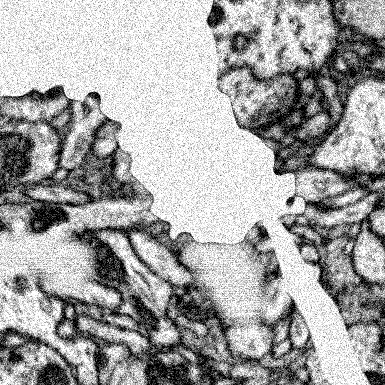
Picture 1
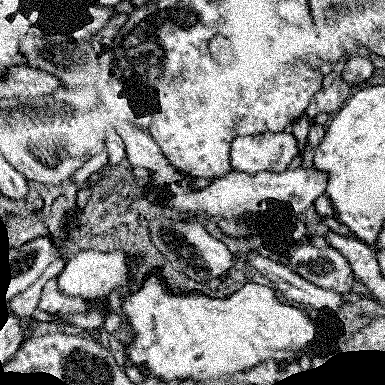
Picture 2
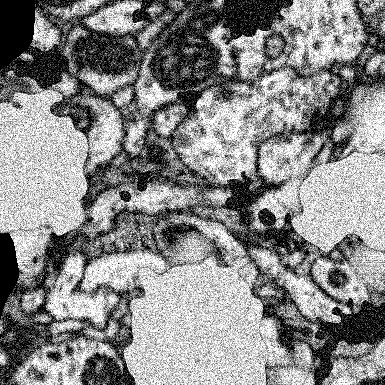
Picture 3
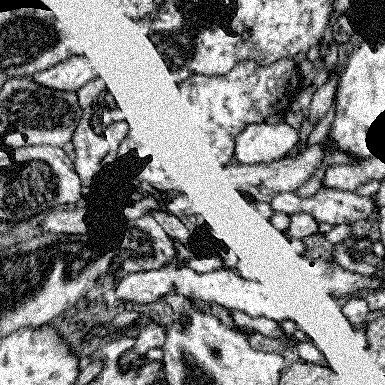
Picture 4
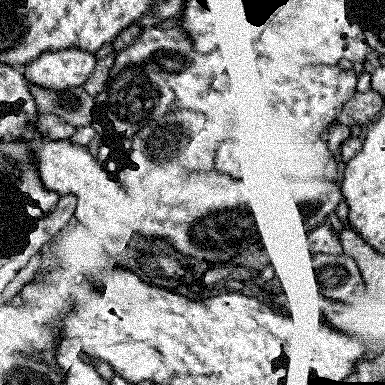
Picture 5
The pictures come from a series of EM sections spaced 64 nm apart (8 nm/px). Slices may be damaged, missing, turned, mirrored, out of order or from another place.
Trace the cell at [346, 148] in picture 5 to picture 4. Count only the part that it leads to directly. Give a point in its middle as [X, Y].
[322, 100]

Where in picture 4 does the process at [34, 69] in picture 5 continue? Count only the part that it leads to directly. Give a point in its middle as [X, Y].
[75, 73]

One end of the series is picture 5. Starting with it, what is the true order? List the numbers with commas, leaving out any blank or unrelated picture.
5, 2, 3, 1, 4

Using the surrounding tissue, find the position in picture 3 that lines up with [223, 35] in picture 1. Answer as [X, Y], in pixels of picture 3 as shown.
[257, 42]

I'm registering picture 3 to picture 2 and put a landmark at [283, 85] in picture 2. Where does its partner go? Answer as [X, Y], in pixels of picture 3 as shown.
[309, 87]

